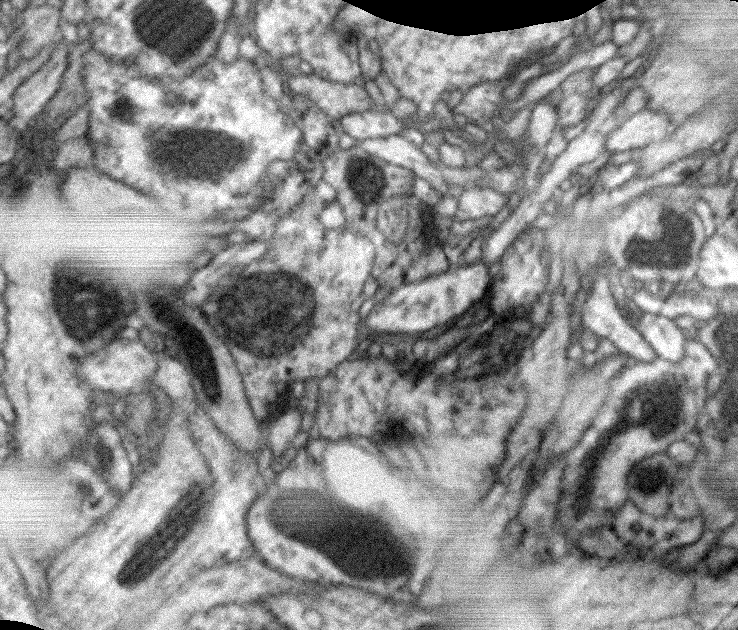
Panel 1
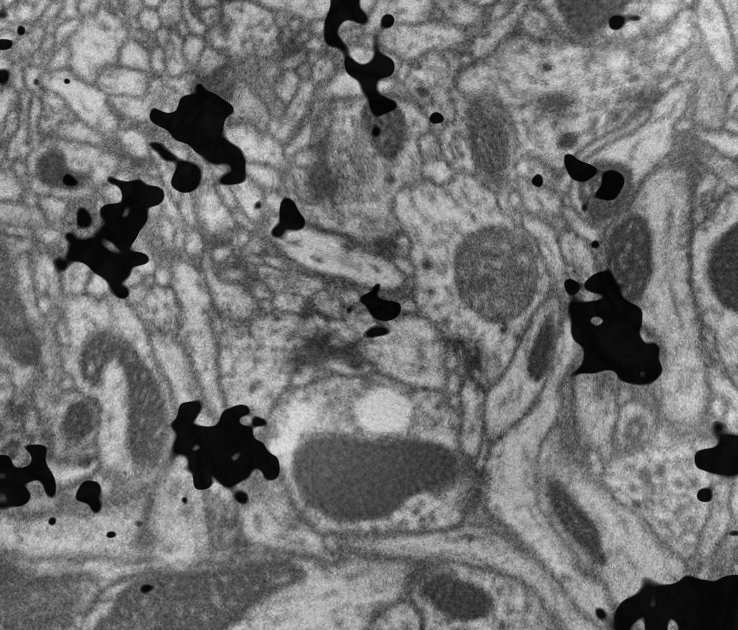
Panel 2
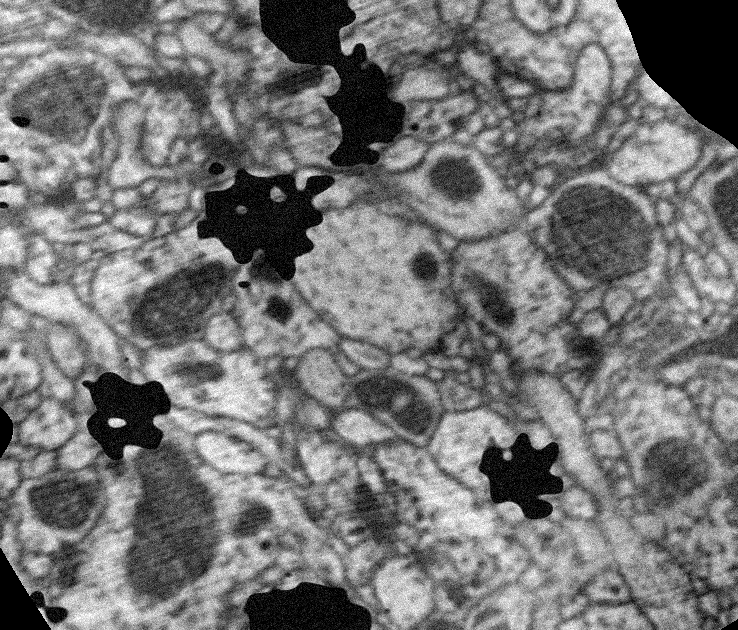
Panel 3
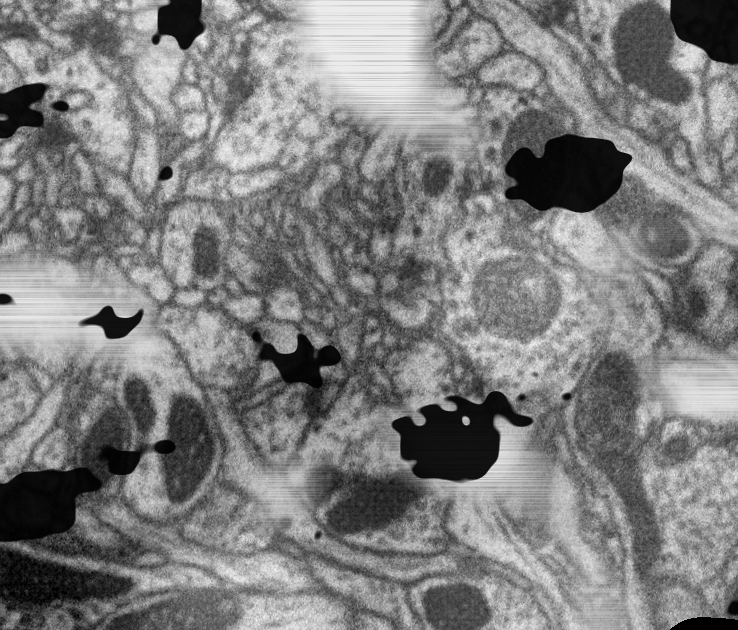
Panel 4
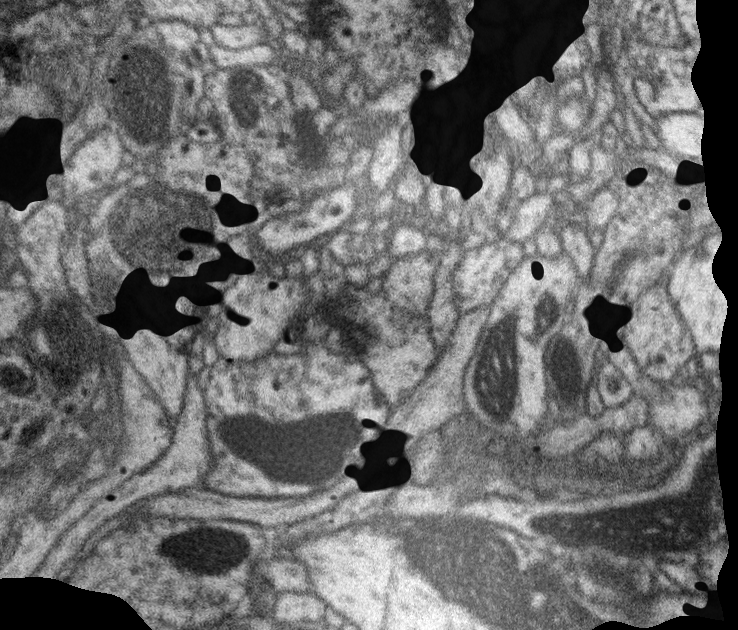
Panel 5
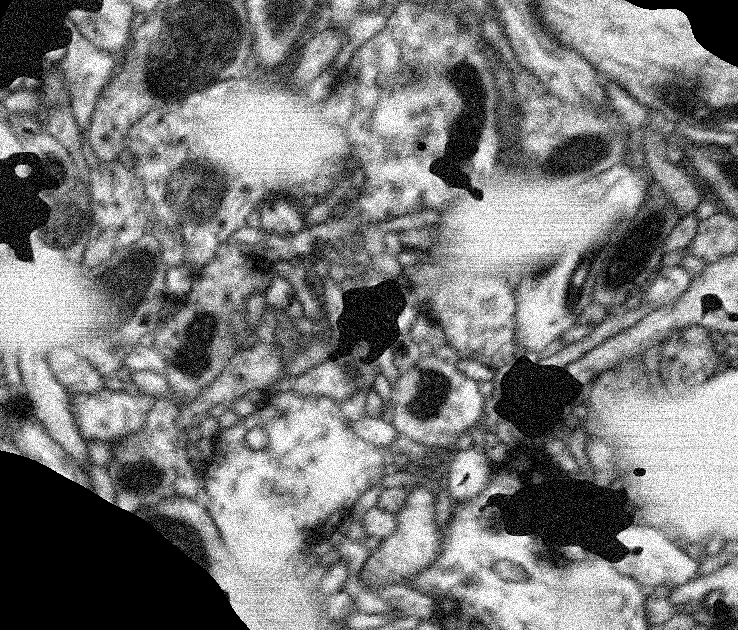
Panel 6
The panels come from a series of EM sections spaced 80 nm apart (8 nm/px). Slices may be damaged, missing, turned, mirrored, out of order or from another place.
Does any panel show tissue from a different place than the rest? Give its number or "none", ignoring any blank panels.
3

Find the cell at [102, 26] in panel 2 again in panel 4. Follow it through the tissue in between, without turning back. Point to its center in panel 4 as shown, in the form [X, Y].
[157, 72]

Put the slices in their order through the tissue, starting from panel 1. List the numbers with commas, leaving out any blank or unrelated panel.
1, 2, 5, 4, 6

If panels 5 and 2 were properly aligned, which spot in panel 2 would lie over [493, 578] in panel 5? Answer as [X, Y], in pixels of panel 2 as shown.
[136, 628]

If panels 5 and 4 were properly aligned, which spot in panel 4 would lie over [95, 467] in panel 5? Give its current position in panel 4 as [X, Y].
[567, 543]

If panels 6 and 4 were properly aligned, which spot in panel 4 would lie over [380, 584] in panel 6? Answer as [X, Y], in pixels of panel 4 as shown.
[168, 47]

